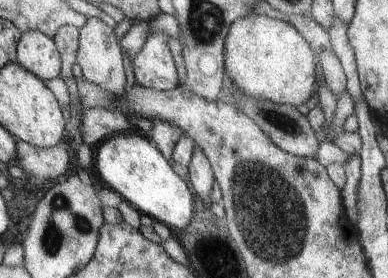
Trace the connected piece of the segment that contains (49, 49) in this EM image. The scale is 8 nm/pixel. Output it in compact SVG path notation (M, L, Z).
M27 30L18 41L16 61L39 79L53 79L60 74L60 55L54 41L43 32Z

